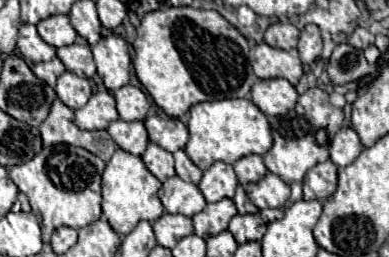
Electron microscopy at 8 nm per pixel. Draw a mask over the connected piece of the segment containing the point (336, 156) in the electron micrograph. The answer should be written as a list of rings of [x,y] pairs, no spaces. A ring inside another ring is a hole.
[[[351,127],[339,129],[331,141],[331,161],[337,167],[347,167],[357,159],[361,151],[363,151],[363,145]]]

